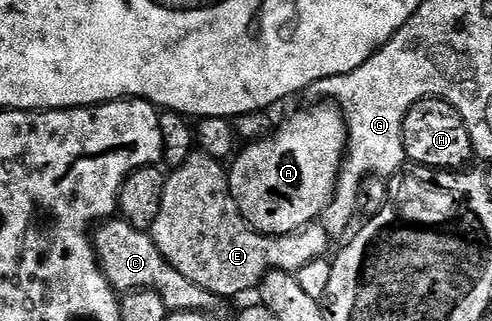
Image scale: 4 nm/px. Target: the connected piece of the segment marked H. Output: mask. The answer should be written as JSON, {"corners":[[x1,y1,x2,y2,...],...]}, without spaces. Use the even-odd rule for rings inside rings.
{"corners":[[424,97,410,107,406,119,403,120,403,147,405,158,416,165,424,165,432,169,456,171,463,168,470,159,473,160,472,140,469,129,461,117,461,113,450,102,440,97]]}

